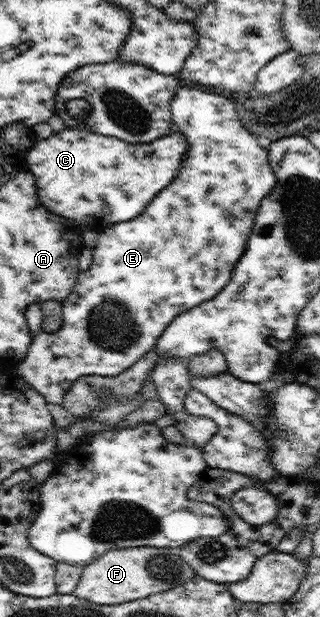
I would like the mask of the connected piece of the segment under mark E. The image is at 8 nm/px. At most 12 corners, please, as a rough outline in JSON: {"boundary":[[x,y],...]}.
{"boundary":[[225,96],[188,151],[107,226],[17,374],[47,403],[120,375],[211,300],[277,184]]}

